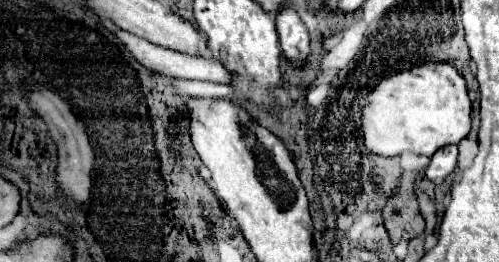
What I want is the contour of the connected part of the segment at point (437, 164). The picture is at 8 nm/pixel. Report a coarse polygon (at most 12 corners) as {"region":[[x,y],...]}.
{"region":[[449,64],[385,78],[363,108],[365,146],[431,156],[441,184],[471,132]]}

